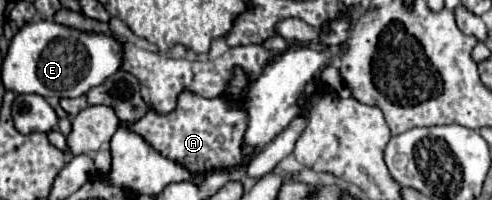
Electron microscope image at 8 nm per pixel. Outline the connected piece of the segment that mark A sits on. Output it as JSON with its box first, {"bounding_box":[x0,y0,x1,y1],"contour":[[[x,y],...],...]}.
{"bounding_box":[122,90,256,174],"contour":[[[184,90],[184,92],[180,92],[178,94],[178,100],[176,100],[176,108],[172,110],[172,112],[168,112],[168,114],[158,114],[154,108],[148,108],[148,112],[140,118],[140,120],[134,120],[134,122],[122,122],[124,126],[128,126],[132,132],[136,132],[136,134],[140,134],[158,154],[162,154],[164,158],[170,158],[170,160],[174,160],[174,162],[178,162],[180,166],[184,166],[190,174],[208,174],[208,172],[212,172],[212,170],[226,170],[226,168],[238,168],[238,166],[242,166],[242,164],[246,164],[250,158],[254,158],[256,154],[252,154],[252,156],[246,156],[244,152],[242,152],[242,148],[244,148],[244,132],[246,132],[246,128],[248,128],[248,112],[246,112],[246,106],[244,104],[240,104],[240,102],[228,102],[226,98],[222,98],[222,96],[218,96],[218,98],[204,98],[204,96],[198,96],[196,92],[190,92],[190,90]]]}

